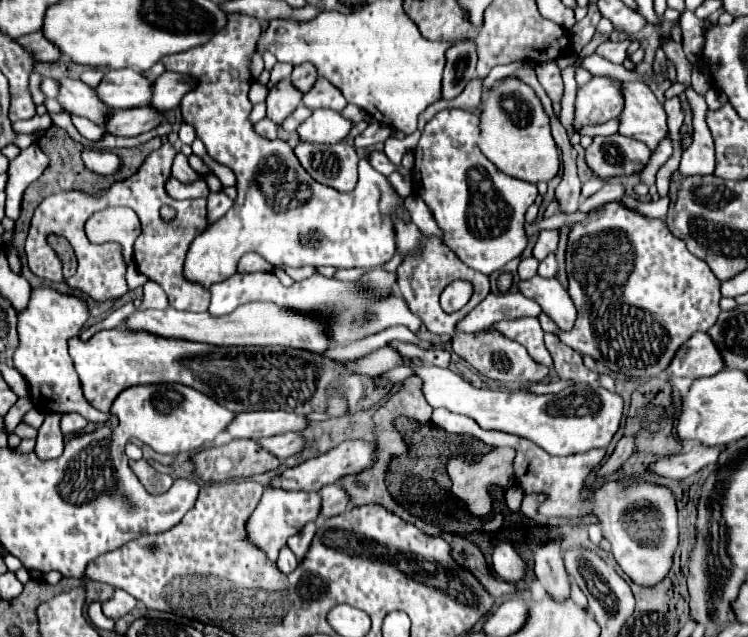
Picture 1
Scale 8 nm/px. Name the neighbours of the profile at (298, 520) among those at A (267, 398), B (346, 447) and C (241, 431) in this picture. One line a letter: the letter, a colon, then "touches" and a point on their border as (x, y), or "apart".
A: apart
B: touches (292, 490)
C: apart

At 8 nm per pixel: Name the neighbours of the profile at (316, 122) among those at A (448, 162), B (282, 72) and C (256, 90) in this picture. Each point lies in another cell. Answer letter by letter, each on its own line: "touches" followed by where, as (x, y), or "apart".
A: apart
B: apart
C: apart

